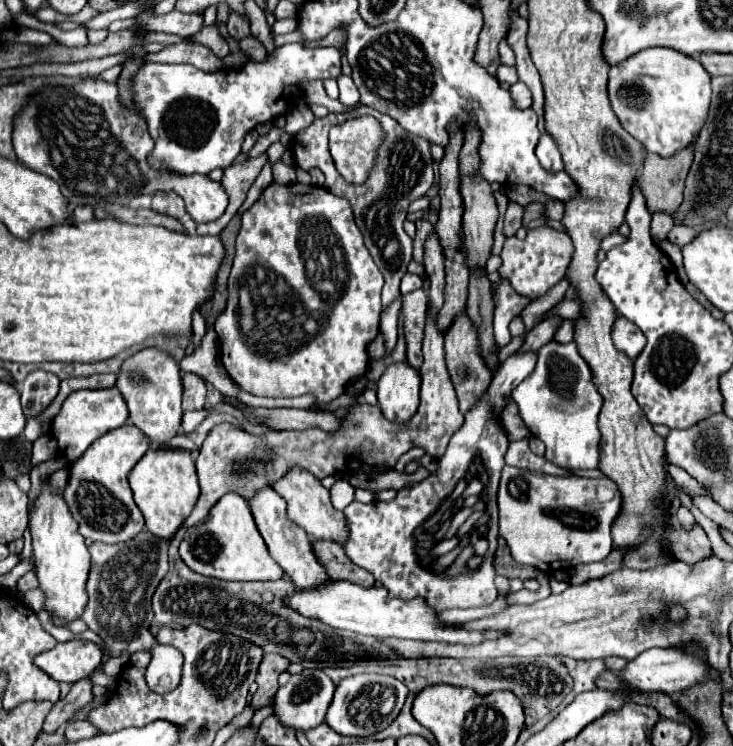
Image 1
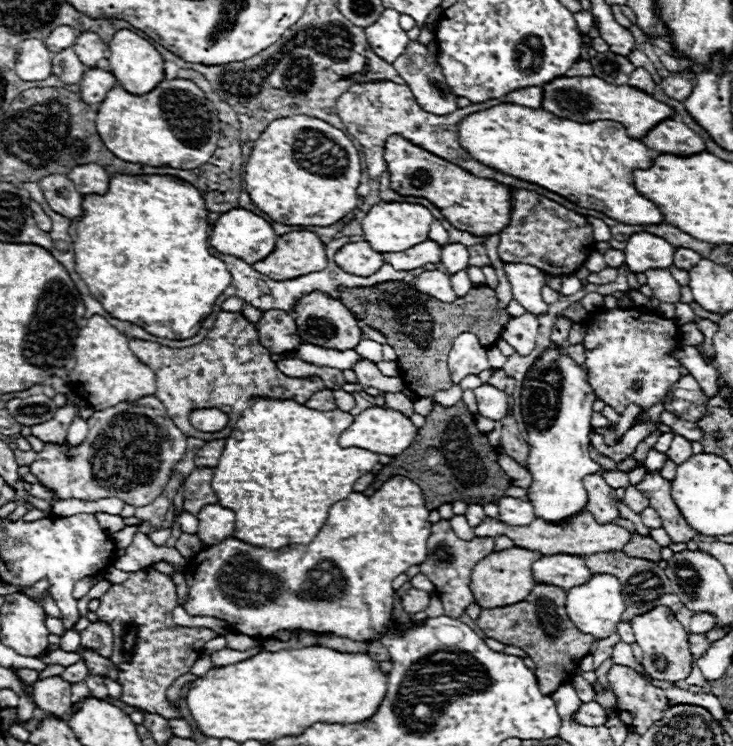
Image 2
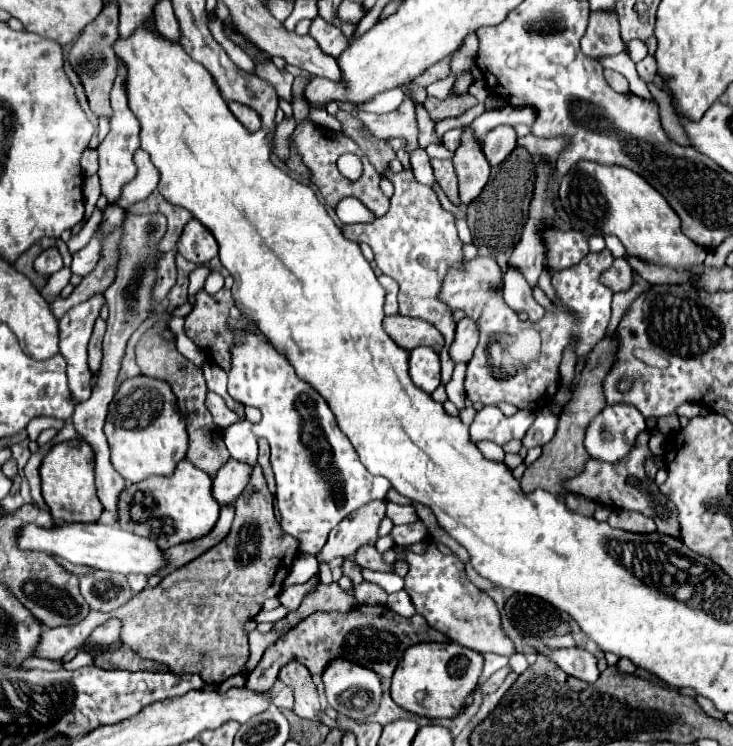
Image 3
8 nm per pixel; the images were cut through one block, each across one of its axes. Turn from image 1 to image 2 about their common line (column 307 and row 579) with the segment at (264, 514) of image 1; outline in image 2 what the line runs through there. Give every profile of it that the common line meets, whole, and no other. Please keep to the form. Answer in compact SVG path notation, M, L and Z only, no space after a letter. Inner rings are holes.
M542 556L532 566L532 578L536 584L550 584L562 590L570 590L574 586L582 586L590 580L590 570L580 556Z

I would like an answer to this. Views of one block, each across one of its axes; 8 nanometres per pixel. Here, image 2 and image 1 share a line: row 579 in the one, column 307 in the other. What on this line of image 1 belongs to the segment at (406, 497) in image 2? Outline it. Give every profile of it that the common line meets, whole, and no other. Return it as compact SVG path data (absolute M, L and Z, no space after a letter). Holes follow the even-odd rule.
M272 182L262 196L242 214L242 228L236 238L236 256L234 256L234 266L228 278L228 306L226 310L218 316L216 320L216 334L220 338L220 354L222 354L222 364L232 376L232 380L244 388L246 392L252 392L256 396L272 396L272 398L294 398L294 396L304 396L304 394L314 394L316 404L330 404L334 398L338 398L346 386L354 380L366 374L368 370L368 342L376 338L378 334L378 324L380 324L380 292L384 286L384 278L380 270L376 270L376 264L372 262L372 256L368 254L368 248L364 246L364 238L354 222L352 208L348 200L330 194L326 188L320 186L304 186L304 184L288 184L280 186Z

